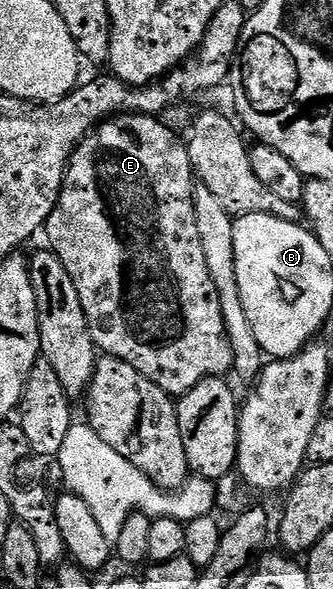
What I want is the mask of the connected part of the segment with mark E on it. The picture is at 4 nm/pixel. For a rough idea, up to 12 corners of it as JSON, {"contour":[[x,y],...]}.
{"contour":[[122,113],[43,230],[94,345],[174,399],[233,367],[188,144]]}

